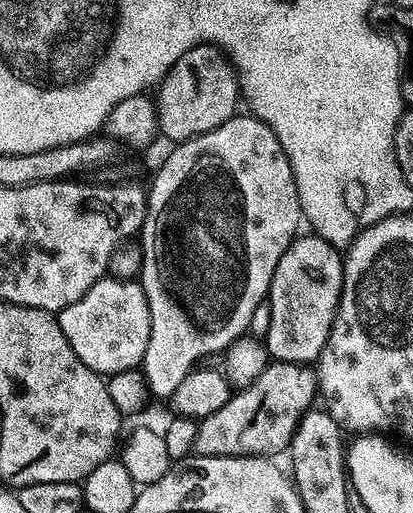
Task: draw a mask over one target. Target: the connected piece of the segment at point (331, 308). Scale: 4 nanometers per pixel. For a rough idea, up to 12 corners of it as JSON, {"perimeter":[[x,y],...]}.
{"perimeter":[[289,269],[269,289],[267,352],[313,363],[341,290],[325,269]]}

